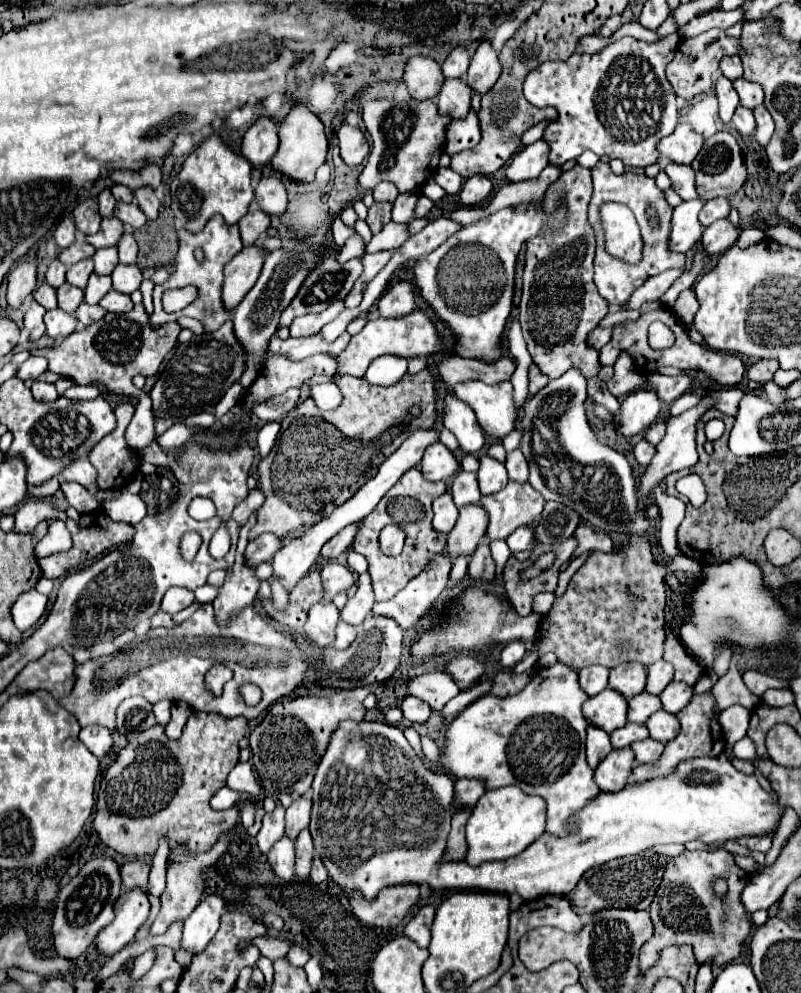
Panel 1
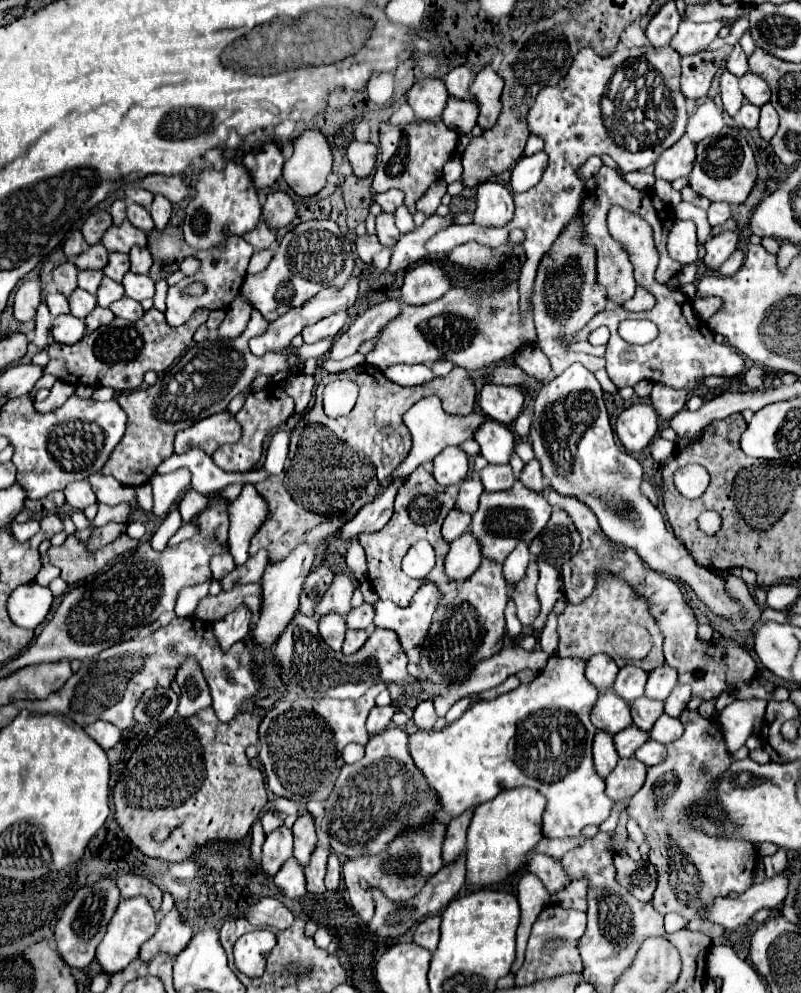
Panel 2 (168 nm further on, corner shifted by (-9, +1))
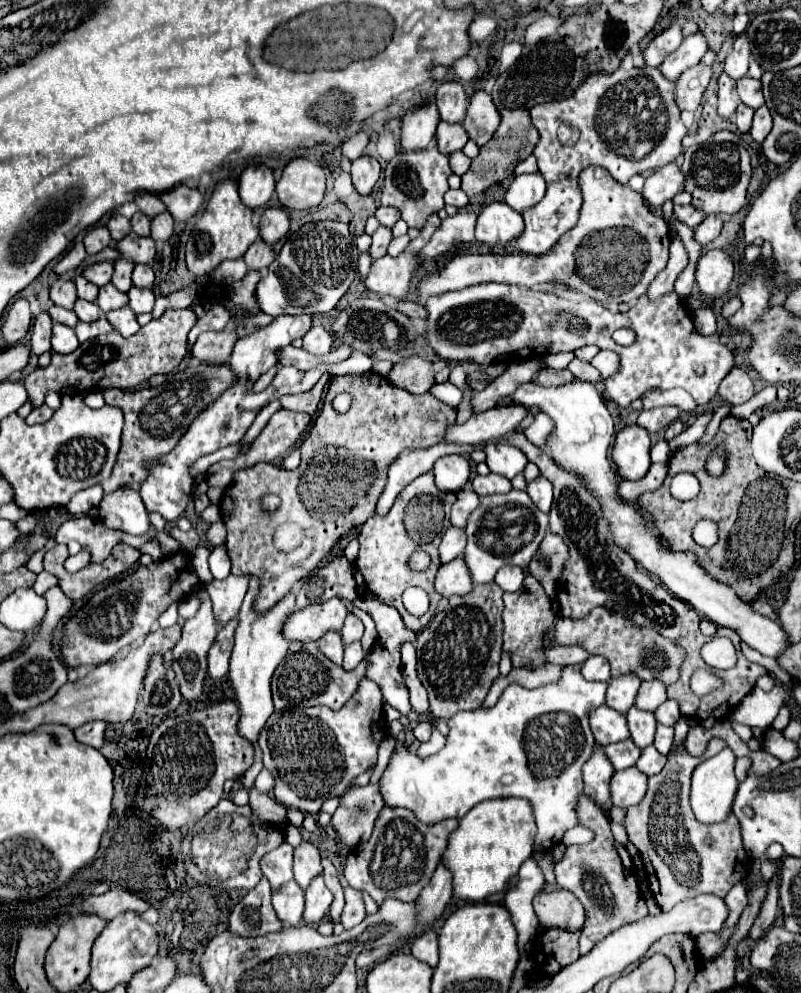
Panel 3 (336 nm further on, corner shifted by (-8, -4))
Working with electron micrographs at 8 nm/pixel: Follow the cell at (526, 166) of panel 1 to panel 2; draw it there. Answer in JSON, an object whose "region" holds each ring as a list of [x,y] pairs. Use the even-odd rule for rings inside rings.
{"region":[[[543,150],[533,156],[523,156],[511,170],[513,192],[525,192],[533,188],[539,182],[545,168],[547,168],[547,154]]]}

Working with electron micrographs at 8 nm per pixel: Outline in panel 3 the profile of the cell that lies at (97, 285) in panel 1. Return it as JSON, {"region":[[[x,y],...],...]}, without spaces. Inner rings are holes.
{"region":[[[112,283],[100,287],[100,293],[98,293],[98,299],[96,299],[98,307],[106,313],[106,311],[112,311],[112,309],[120,309],[124,305],[128,305],[128,295],[118,291]]]}

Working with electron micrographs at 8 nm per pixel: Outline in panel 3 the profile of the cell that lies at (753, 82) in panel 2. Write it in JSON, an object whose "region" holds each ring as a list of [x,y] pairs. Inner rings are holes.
{"region":[[[752,77],[738,79],[738,95],[740,95],[742,103],[752,107],[752,109],[758,109],[760,105],[764,105],[762,85],[758,79],[752,79]]]}

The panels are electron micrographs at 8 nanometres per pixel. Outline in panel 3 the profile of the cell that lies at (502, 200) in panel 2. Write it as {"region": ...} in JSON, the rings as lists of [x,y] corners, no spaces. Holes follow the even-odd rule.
{"region":[[[490,203],[478,217],[476,239],[486,245],[508,247],[524,231],[524,221],[520,213],[514,213],[506,203]]]}

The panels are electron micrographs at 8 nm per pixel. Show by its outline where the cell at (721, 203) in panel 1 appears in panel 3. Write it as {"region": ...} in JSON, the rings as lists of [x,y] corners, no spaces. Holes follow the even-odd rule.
{"region":[[[706,215],[704,221],[694,229],[694,241],[702,247],[706,247],[712,239],[716,239],[722,231],[722,219],[720,215]]]}

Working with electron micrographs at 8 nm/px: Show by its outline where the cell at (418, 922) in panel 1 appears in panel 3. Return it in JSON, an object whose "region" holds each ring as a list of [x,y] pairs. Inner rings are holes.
{"region":[[[430,929],[430,931],[422,933],[420,937],[416,937],[412,941],[410,951],[418,961],[426,961],[430,967],[436,967],[438,965],[438,935],[436,935],[436,931]]]}

